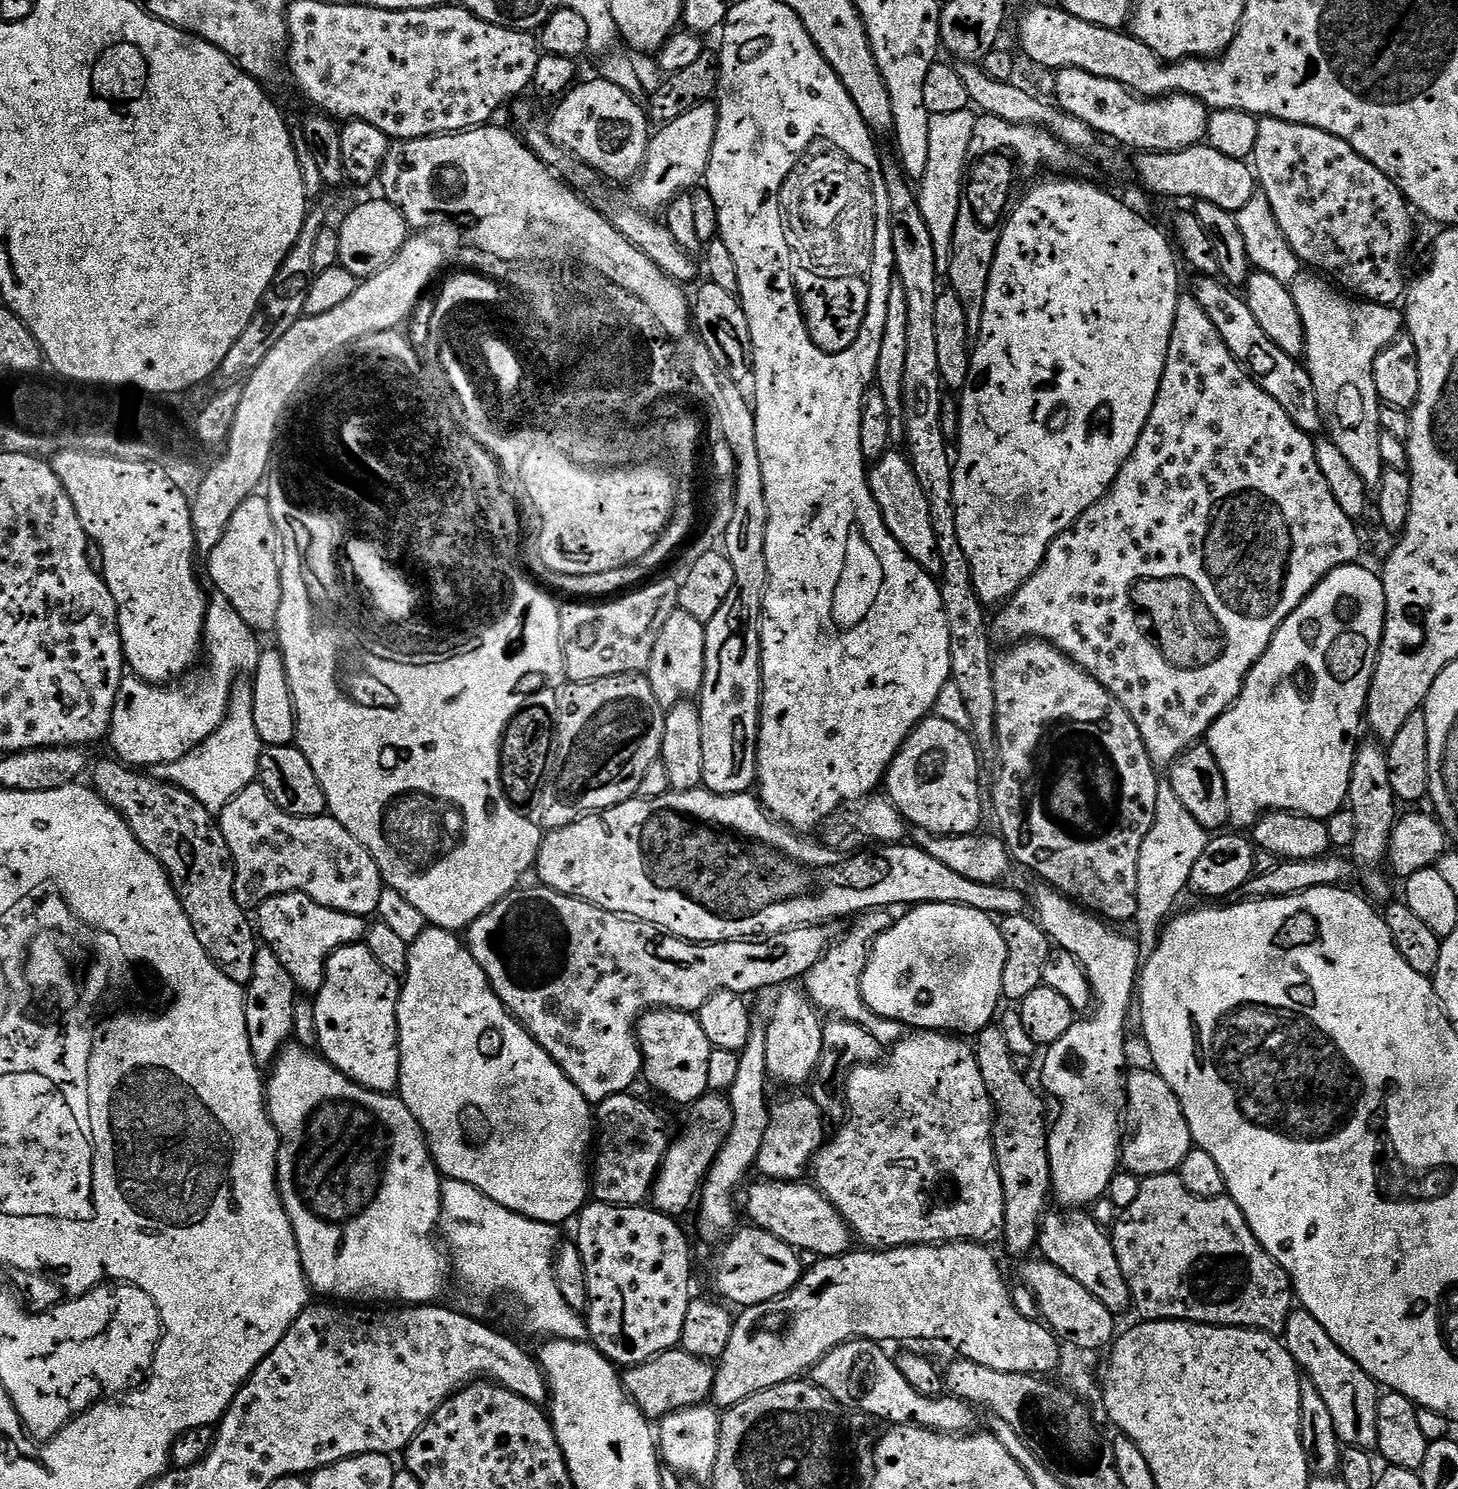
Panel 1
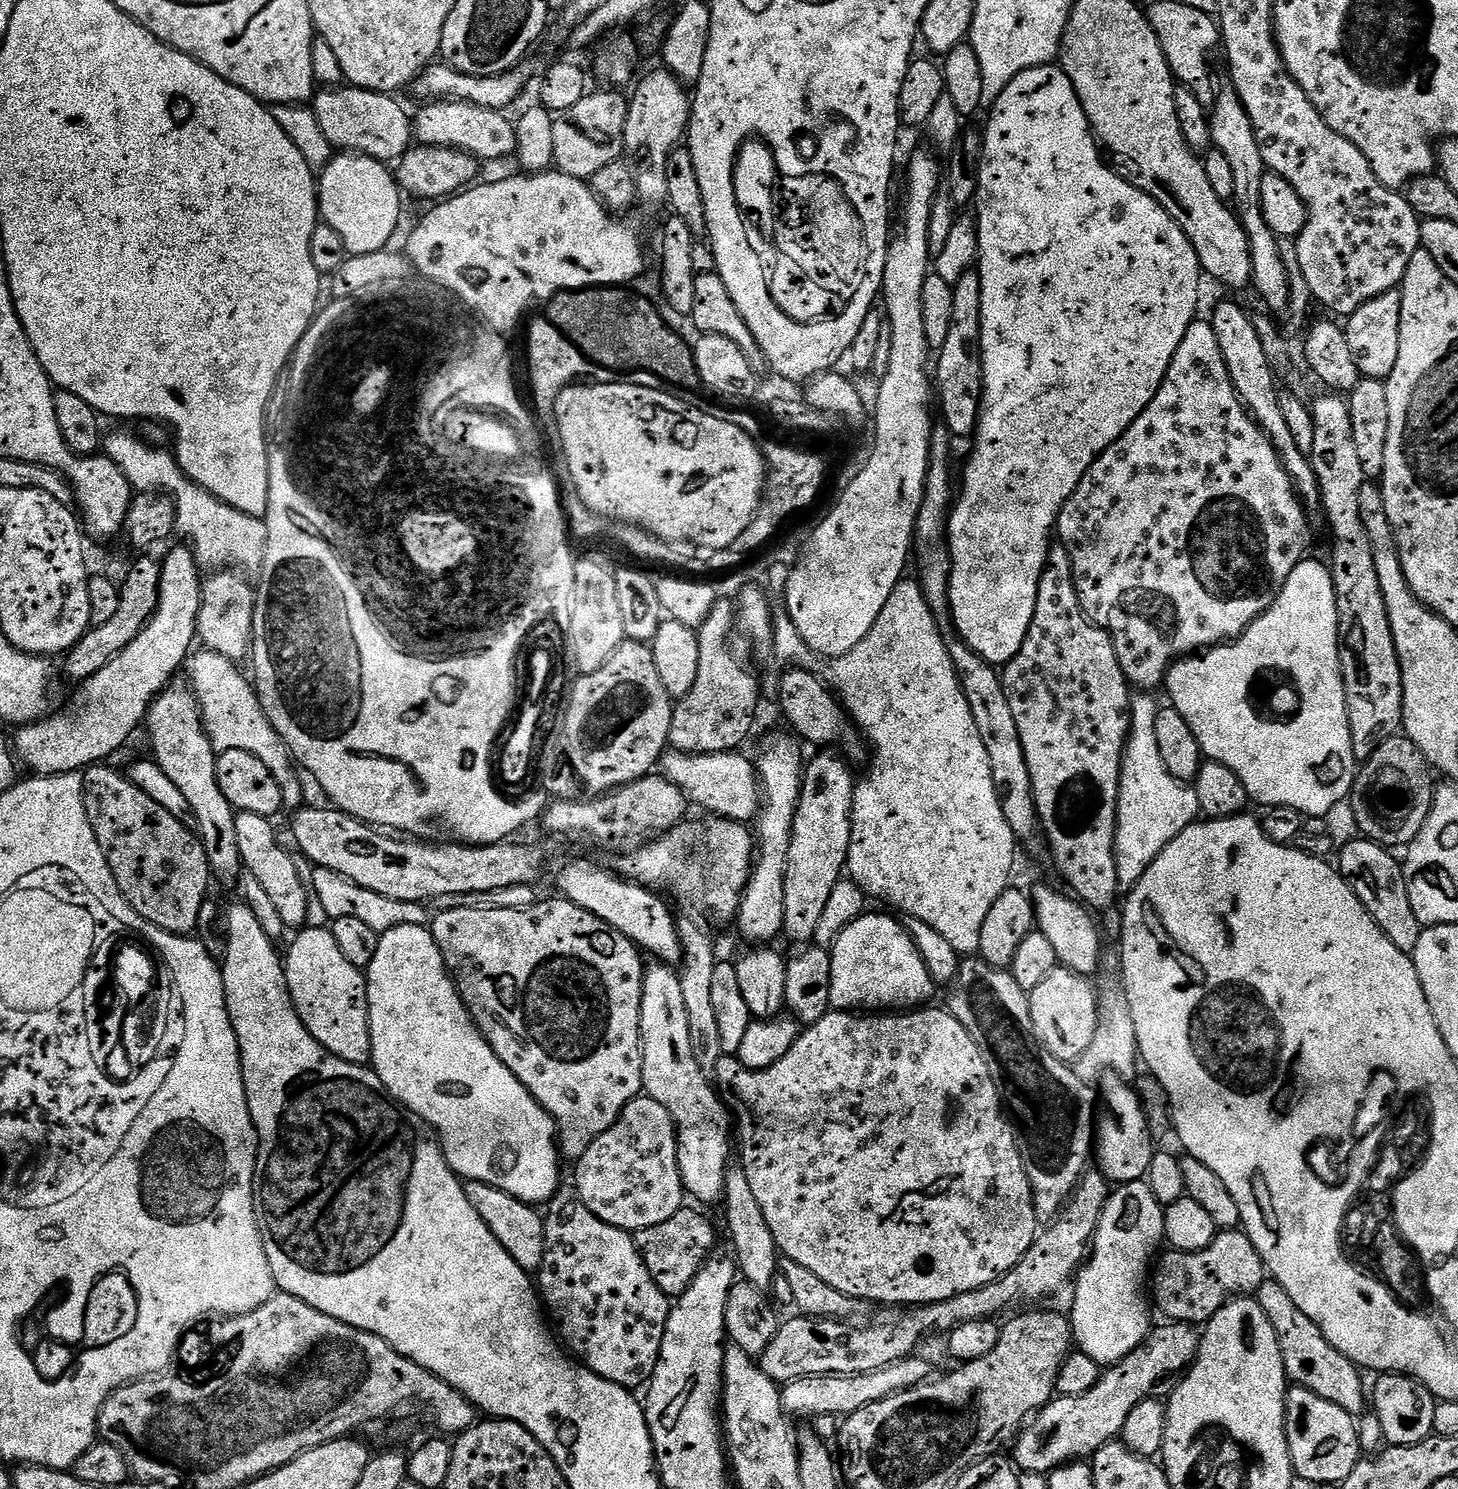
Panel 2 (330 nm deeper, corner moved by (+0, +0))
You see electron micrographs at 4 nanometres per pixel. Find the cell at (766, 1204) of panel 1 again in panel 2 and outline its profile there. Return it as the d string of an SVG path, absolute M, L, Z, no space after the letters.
M652 962L644 969L640 1047L644 1050L644 1092L654 1098L654 1102L662 1102L676 1124L678 1170L685 1193L704 1204L712 1204L715 1200L717 1203L724 1195L724 1183L730 1167L728 1155L734 1152L734 1124L709 1073L703 1072L698 1062L694 1062L694 1050L690 1050L690 1022L686 1018L686 1001L682 999L682 982L673 965Z

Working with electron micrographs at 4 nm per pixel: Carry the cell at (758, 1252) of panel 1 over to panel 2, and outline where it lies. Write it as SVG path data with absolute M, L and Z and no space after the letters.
M682 1210L658 1226L643 1228L634 1236L636 1248L646 1262L646 1270L650 1270L650 1278L654 1278L669 1298L681 1296L691 1286L692 1279L701 1271L700 1252L708 1252L716 1244L716 1232L711 1222L700 1212L688 1211Z

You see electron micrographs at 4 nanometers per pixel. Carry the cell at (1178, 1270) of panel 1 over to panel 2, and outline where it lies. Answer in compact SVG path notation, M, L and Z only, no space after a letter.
M1240 1230L1217 1231L1214 1242L1210 1242L1210 1246L1206 1246L1206 1250L1198 1252L1168 1250L1168 1253L1166 1252L1159 1257L1158 1263L1155 1265L1154 1275L1150 1280L1150 1296L1155 1307L1157 1304L1168 1315L1165 1317L1177 1324L1193 1326L1207 1324L1211 1316L1218 1314L1218 1310L1222 1310L1222 1306L1229 1300L1255 1297L1256 1291L1264 1285L1266 1279L1264 1259L1260 1257L1258 1250L1250 1242L1250 1238Z

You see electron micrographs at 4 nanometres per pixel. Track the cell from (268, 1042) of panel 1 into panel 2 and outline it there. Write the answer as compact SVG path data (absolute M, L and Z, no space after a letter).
M176 687L165 688L148 708L146 729L148 728L148 736L152 739L152 748L156 751L154 759L194 809L194 828L204 843L212 880L224 888L235 889L240 869L244 867L242 850L238 850L237 811L230 802L226 802L226 794L222 794L222 786L218 786L218 753L204 731L196 697L187 687Z

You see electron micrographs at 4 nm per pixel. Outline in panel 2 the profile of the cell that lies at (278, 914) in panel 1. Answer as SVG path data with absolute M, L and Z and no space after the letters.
M237 812L238 850L242 850L244 867L249 868L251 873L258 878L260 885L274 902L285 929L300 930L309 923L310 888L305 877L304 880L300 877L300 868L292 861L291 854L280 845L280 840L276 837L276 828L272 823L273 821L267 816Z

